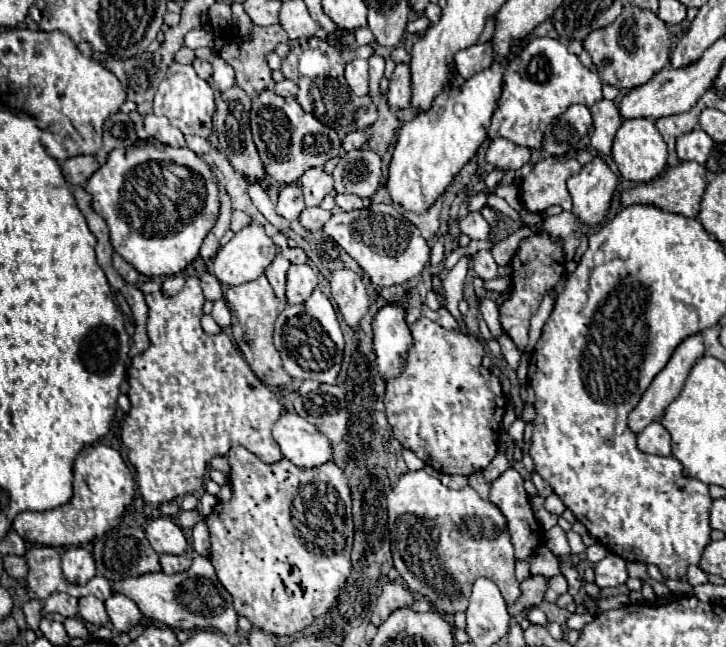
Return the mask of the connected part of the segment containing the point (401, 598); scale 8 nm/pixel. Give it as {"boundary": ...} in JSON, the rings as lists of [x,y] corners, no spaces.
{"boundary":[[[387,583],[383,587],[383,593],[377,599],[375,611],[371,615],[371,623],[377,627],[377,625],[381,625],[381,621],[385,621],[385,617],[389,617],[389,613],[393,609],[401,609],[401,607],[411,605],[411,603],[413,603],[413,595],[405,585]]]}

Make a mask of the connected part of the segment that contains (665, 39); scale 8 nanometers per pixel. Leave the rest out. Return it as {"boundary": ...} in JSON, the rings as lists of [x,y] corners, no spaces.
{"boundary":[[[625,5],[611,25],[589,33],[583,47],[589,51],[593,65],[599,69],[603,83],[617,89],[633,89],[645,85],[655,73],[669,65],[673,33],[653,11]]]}

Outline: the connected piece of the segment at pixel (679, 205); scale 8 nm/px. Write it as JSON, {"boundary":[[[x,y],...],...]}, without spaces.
{"boundary":[[[685,161],[685,163],[679,163],[677,167],[667,169],[665,173],[661,173],[651,183],[643,183],[639,187],[623,191],[621,203],[625,207],[631,205],[631,203],[657,205],[657,207],[661,207],[665,211],[681,213],[685,217],[697,217],[699,215],[699,207],[701,207],[701,197],[705,193],[705,187],[707,187],[707,165],[705,163],[697,163],[697,161]]]}

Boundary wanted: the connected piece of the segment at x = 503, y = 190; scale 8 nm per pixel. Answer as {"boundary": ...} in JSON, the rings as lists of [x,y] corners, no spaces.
{"boundary":[[[500,185],[495,189],[494,193],[505,199],[507,203],[516,211],[521,211],[523,209],[523,205],[519,199],[519,191],[514,185]]]}

